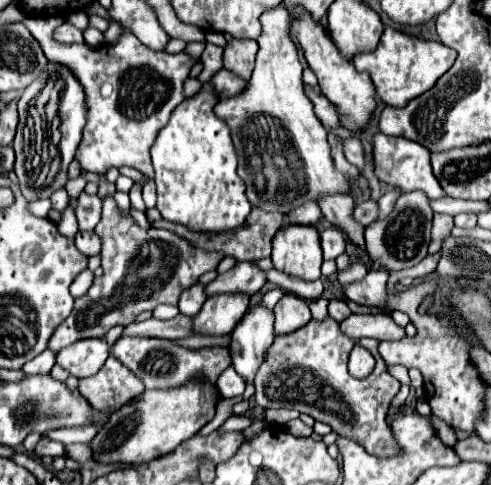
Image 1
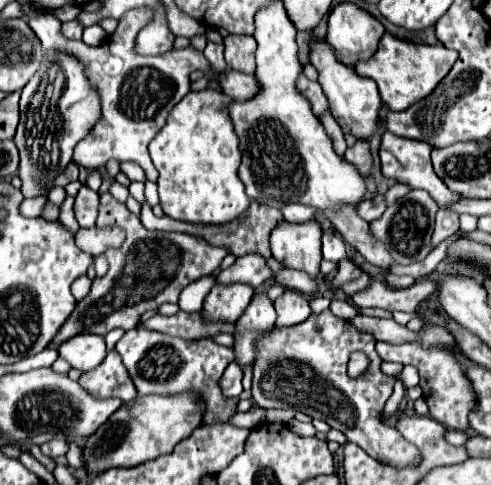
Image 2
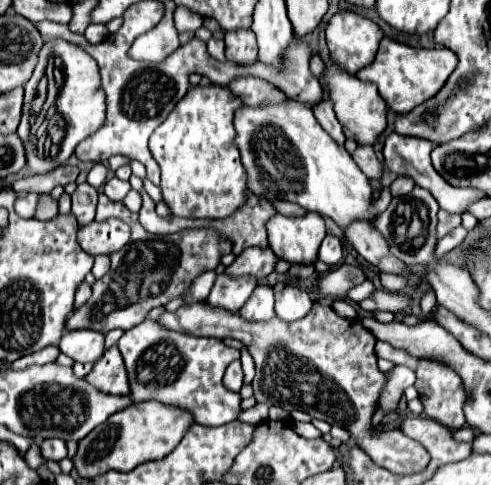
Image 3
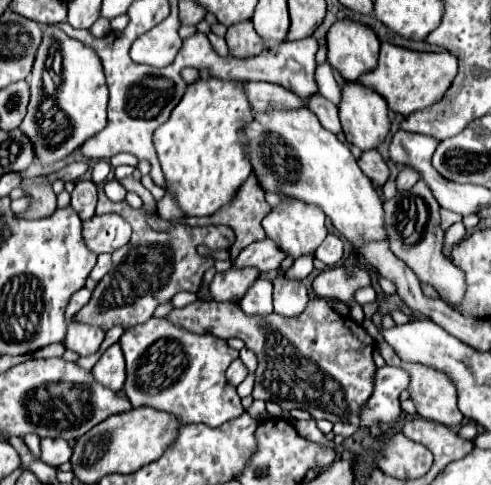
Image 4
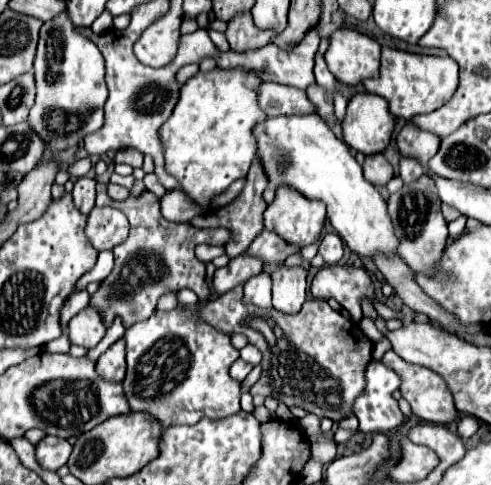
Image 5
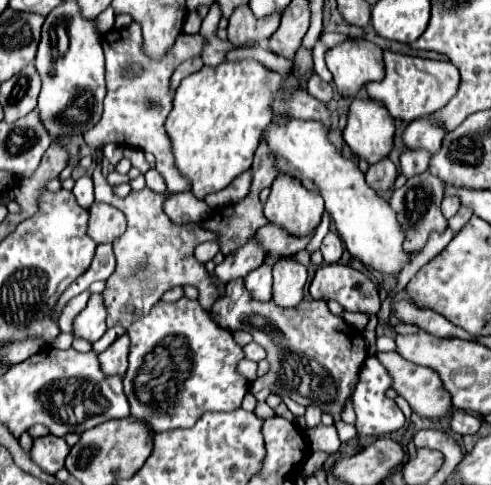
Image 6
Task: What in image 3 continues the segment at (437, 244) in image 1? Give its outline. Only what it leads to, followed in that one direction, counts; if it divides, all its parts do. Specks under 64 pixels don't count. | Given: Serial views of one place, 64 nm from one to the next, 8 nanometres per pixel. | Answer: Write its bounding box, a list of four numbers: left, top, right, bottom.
[438,210,460,238]

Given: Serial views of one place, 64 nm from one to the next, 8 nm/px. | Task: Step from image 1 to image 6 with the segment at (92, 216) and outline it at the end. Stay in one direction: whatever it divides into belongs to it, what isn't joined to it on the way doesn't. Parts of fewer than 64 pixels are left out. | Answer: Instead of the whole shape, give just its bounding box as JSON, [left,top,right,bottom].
[74,176,94,208]

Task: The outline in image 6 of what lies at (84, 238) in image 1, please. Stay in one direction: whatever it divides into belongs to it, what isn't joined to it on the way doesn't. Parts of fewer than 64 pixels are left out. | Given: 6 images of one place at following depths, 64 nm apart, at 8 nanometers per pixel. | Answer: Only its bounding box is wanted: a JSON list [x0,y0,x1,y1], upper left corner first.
[88,202,124,244]

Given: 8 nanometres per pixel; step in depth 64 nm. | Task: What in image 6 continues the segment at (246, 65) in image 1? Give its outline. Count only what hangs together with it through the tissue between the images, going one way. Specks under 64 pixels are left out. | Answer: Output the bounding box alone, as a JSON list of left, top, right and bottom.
[228,6,280,46]

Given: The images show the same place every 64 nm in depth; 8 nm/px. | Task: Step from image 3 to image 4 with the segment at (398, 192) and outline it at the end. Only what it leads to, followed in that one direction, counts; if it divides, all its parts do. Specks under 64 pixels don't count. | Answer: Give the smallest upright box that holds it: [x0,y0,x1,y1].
[396,166,420,192]

